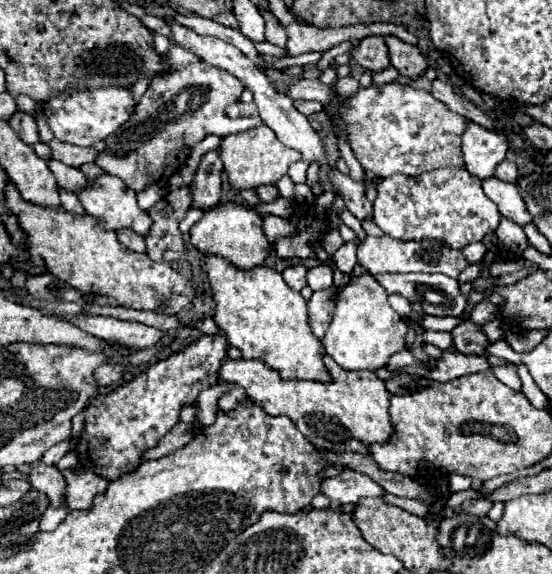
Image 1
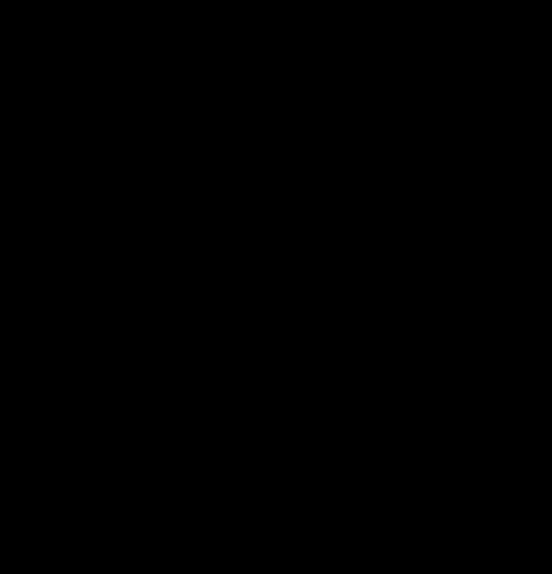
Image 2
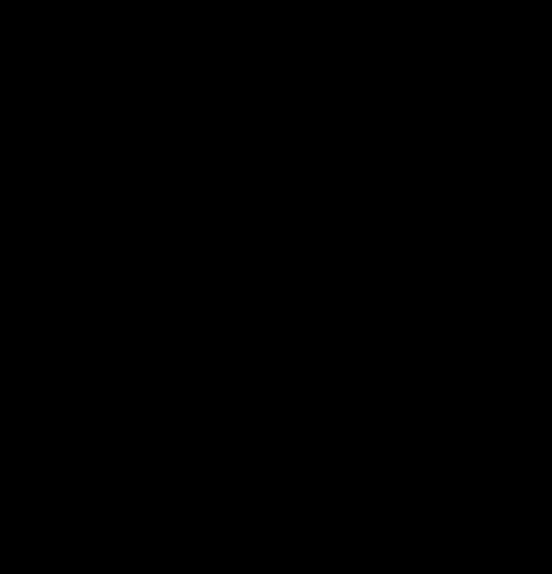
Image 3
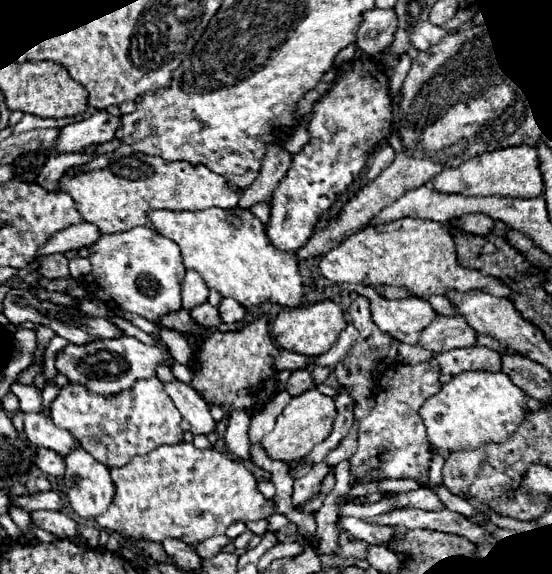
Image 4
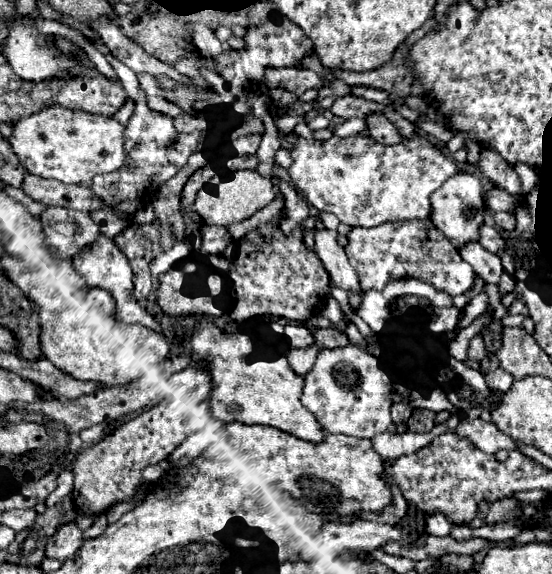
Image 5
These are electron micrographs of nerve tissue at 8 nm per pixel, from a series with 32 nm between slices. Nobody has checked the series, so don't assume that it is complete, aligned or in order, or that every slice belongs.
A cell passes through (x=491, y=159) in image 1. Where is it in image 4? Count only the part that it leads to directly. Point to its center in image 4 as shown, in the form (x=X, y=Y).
(x=88, y=484)

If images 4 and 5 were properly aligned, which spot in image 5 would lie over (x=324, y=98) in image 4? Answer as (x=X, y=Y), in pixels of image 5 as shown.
(x=125, y=499)

